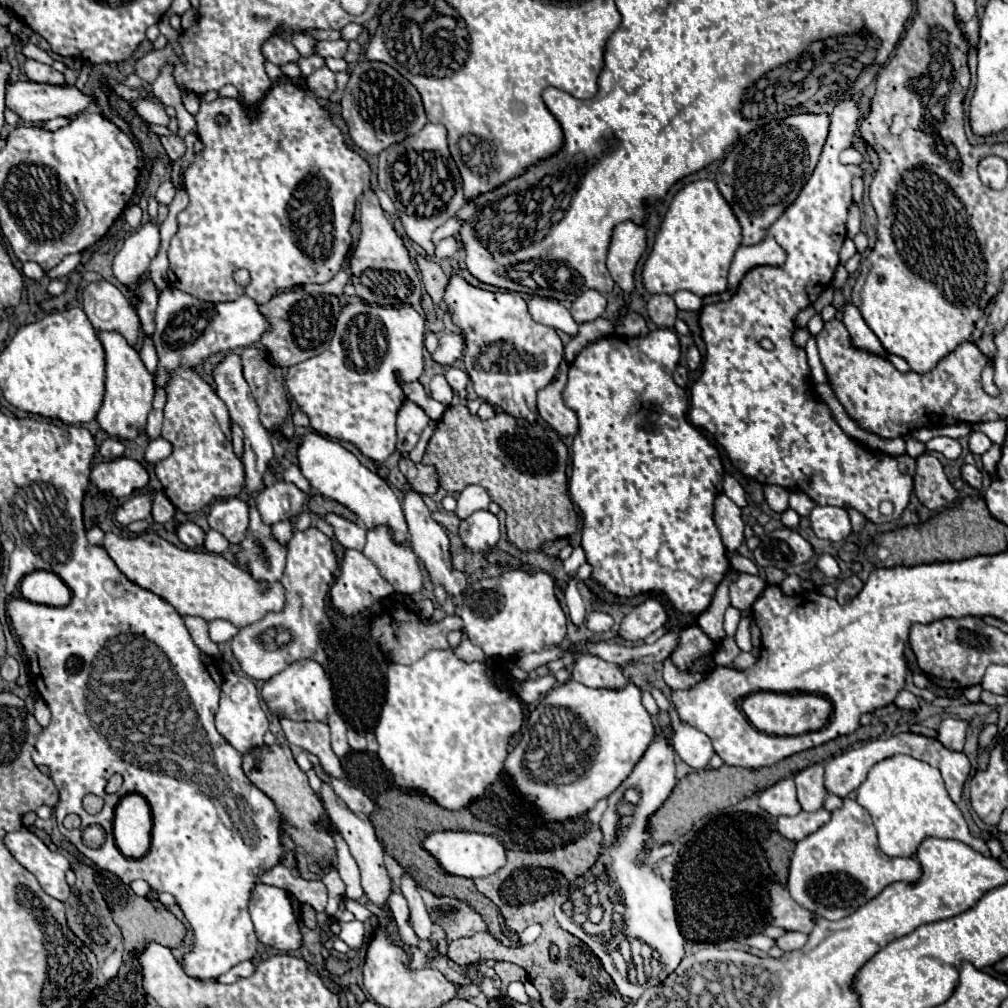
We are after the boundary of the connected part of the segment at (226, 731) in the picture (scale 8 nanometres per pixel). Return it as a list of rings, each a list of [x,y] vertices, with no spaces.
[[[232,672],[224,676],[220,708],[216,714],[216,728],[240,754],[248,754],[252,748],[258,748],[264,744],[262,738],[264,738],[264,732],[268,730],[268,720],[264,710],[260,708],[260,698],[250,678],[238,676]]]

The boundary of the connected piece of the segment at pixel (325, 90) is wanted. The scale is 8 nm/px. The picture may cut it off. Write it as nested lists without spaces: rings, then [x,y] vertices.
[[[324,66],[306,78],[306,86],[316,98],[326,100],[336,90],[336,74]]]

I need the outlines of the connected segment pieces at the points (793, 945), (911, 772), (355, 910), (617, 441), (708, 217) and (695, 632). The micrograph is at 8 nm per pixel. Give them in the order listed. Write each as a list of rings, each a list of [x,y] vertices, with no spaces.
[[[788,932],[786,936],[778,938],[776,942],[778,942],[778,946],[782,950],[798,950],[798,948],[802,948],[806,944],[806,940],[808,940],[808,936],[802,934],[802,932]]]
[[[890,756],[878,764],[874,764],[868,772],[868,778],[860,784],[856,790],[858,794],[858,804],[864,806],[876,826],[878,840],[880,840],[880,850],[886,856],[912,856],[918,848],[918,844],[928,838],[952,838],[960,840],[974,850],[991,856],[988,846],[980,838],[972,838],[968,832],[968,826],[964,822],[962,812],[958,806],[950,800],[944,780],[940,776],[940,770],[916,760],[912,756]]]
[[[346,900],[344,904],[346,904],[346,910],[350,910],[350,912],[352,912],[358,920],[362,920],[362,922],[364,922],[364,920],[368,920],[370,916],[374,916],[368,908],[364,908],[362,904],[358,904],[356,900]]]
[[[656,328],[646,336],[626,338],[626,336],[606,336],[600,338],[588,346],[576,356],[576,360],[568,368],[568,384],[564,388],[564,402],[578,414],[580,430],[574,436],[574,454],[572,454],[572,476],[568,482],[568,492],[572,500],[578,504],[578,508],[584,514],[584,526],[582,526],[582,550],[586,552],[586,562],[592,566],[592,580],[596,580],[604,590],[622,596],[632,598],[636,594],[644,592],[658,592],[664,594],[676,610],[682,610],[682,614],[690,614],[698,618],[712,602],[714,590],[724,578],[728,570],[728,558],[726,548],[722,544],[720,532],[714,524],[714,498],[720,494],[720,484],[724,478],[724,468],[718,450],[706,440],[706,436],[690,422],[688,418],[688,396],[686,390],[676,386],[672,380],[672,372],[676,370],[680,360],[680,342],[676,332],[668,328]]]
[[[696,180],[684,186],[672,200],[654,248],[642,268],[642,282],[650,294],[674,294],[688,290],[696,296],[720,294],[728,288],[728,268],[740,246],[740,224],[712,180]]]
[[[688,624],[682,628],[680,632],[680,644],[674,648],[674,652],[670,654],[672,664],[682,670],[688,672],[692,668],[692,662],[696,662],[698,658],[706,658],[708,654],[716,652],[720,644],[710,640],[700,626],[696,624]]]

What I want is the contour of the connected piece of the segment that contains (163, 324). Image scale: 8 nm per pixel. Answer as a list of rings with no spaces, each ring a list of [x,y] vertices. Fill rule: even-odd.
[[[164,288],[160,294],[158,310],[156,310],[156,332],[154,332],[154,346],[160,358],[158,364],[158,376],[156,376],[156,398],[154,408],[148,414],[148,426],[146,436],[150,440],[160,438],[162,428],[162,408],[166,402],[164,384],[170,378],[170,370],[178,366],[196,366],[202,360],[206,360],[210,354],[232,350],[232,348],[246,348],[250,344],[260,342],[260,336],[268,332],[270,324],[266,316],[260,312],[260,306],[248,298],[240,296],[232,302],[220,302],[220,304],[208,304],[200,302],[194,296],[180,292],[176,288]]]

